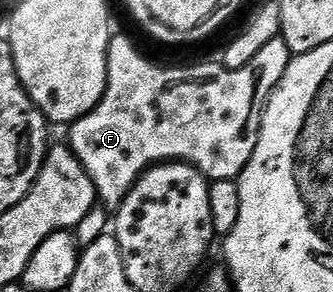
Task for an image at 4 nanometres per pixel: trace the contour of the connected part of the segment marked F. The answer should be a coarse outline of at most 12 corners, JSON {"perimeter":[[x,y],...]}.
{"perimeter":[[282,38],[242,70],[108,44],[104,96],[66,137],[99,203],[154,164],[236,180]]}

